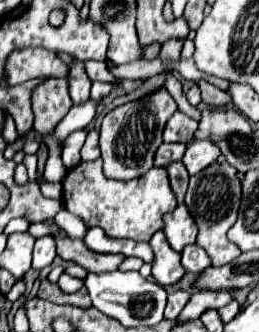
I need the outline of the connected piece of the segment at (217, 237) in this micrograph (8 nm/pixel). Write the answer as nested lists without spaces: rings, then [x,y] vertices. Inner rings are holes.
[[[215,162],[211,166],[207,166],[207,170],[191,176],[189,190],[185,194],[185,206],[189,208],[191,216],[195,218],[197,226],[199,226],[197,244],[209,254],[213,266],[225,266],[241,254],[237,250],[237,246],[227,240],[227,230],[237,220],[239,204],[241,204],[241,182],[237,178],[237,170],[231,164]]]

